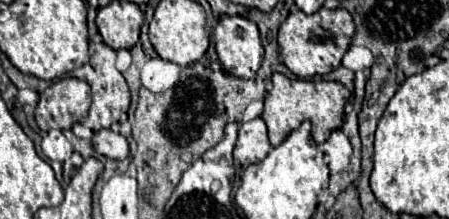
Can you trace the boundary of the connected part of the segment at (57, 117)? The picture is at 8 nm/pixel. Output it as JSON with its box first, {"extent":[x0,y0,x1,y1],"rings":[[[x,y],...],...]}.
{"extent":[36,78,90,132],"rings":[[[62,78],[40,94],[36,124],[42,132],[60,128],[70,130],[90,108],[90,86],[78,78]]]}

